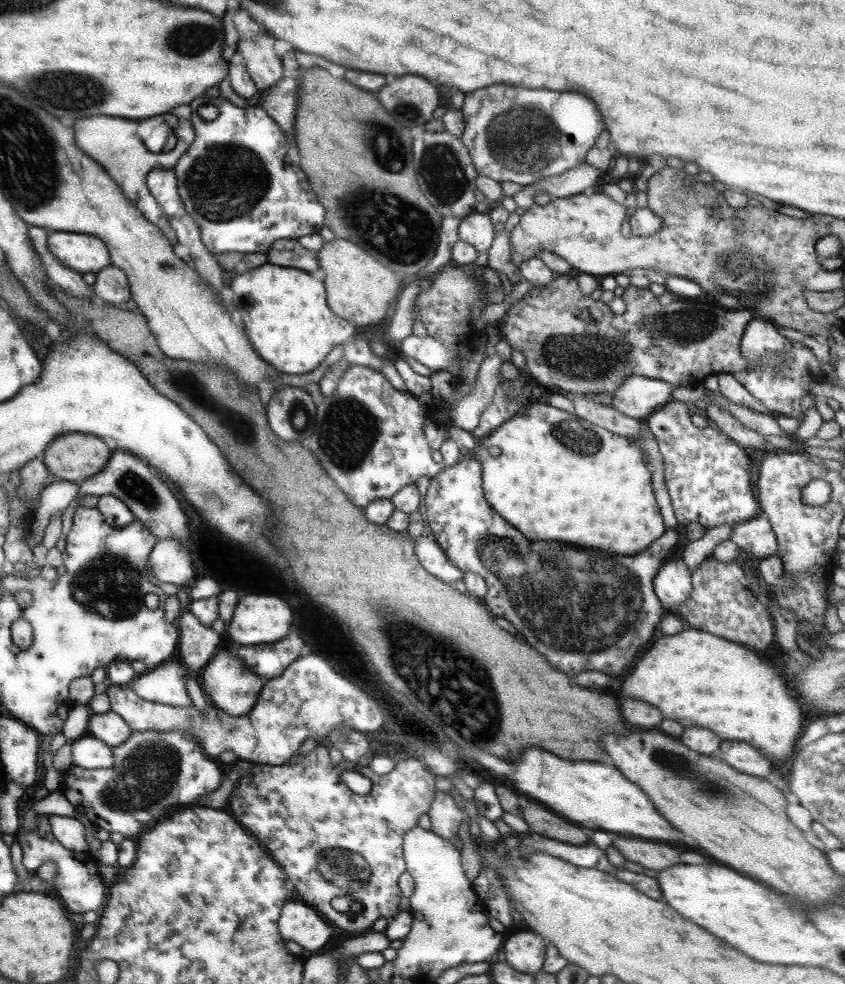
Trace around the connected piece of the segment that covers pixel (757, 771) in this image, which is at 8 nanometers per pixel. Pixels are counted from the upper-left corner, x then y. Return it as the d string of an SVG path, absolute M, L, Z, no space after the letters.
M743 741L721 742L715 758L721 758L727 766L749 776L765 778L773 768L767 755Z

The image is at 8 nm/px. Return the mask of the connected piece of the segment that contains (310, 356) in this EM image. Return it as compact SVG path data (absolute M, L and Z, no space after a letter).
M264 263L236 275L231 280L231 288L227 288L228 299L232 308L237 308L243 322L243 334L255 348L255 352L265 360L268 366L273 366L276 372L288 375L300 375L311 372L325 360L327 354L335 345L341 345L350 340L355 325L347 322L331 312L325 304L325 289L323 282L313 278L305 271L296 268L285 268L274 264Z

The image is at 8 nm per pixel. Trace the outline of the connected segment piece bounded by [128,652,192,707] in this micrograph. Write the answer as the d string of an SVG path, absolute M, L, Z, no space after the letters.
M174 654L161 665L136 675L128 690L143 702L159 703L174 707L190 707L191 700L185 691L184 682L188 677L181 667L179 654Z

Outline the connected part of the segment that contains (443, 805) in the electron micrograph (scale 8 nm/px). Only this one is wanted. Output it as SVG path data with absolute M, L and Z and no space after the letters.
M435 791L429 810L430 830L442 839L452 841L457 835L459 824L469 824L468 816L459 809L449 792Z

